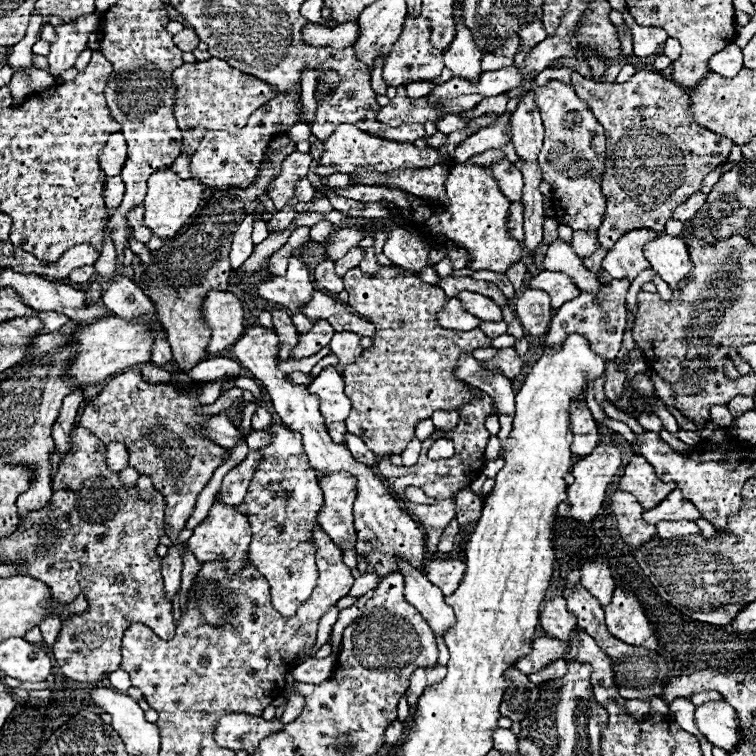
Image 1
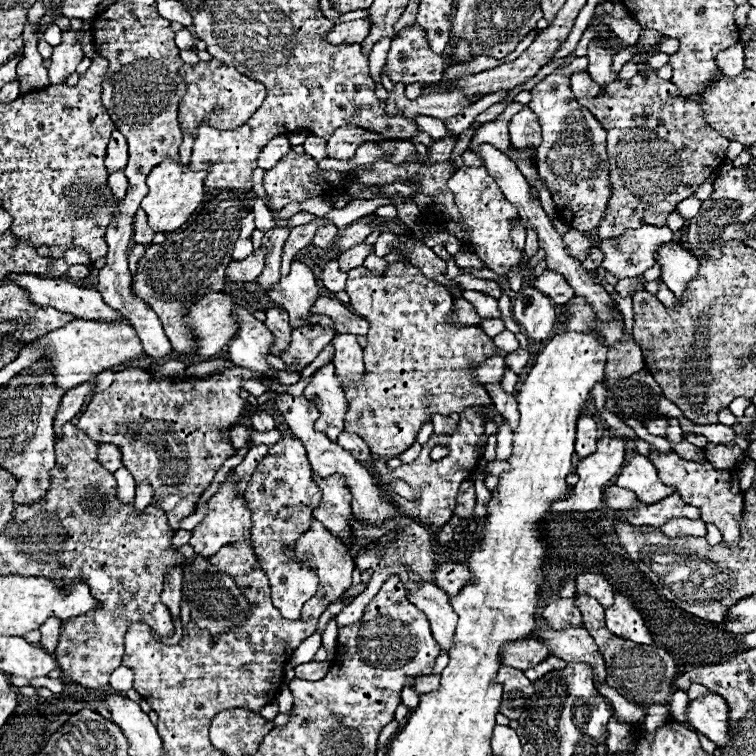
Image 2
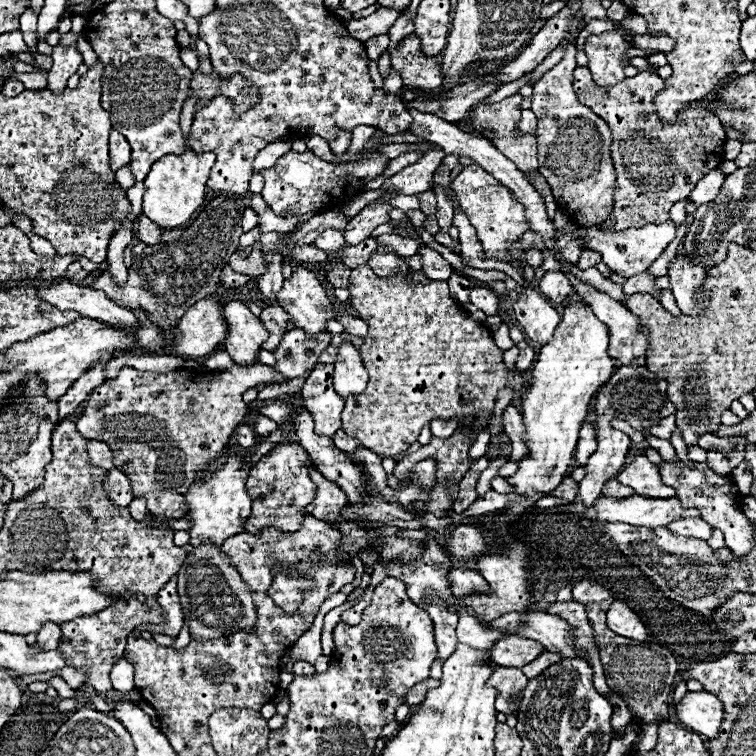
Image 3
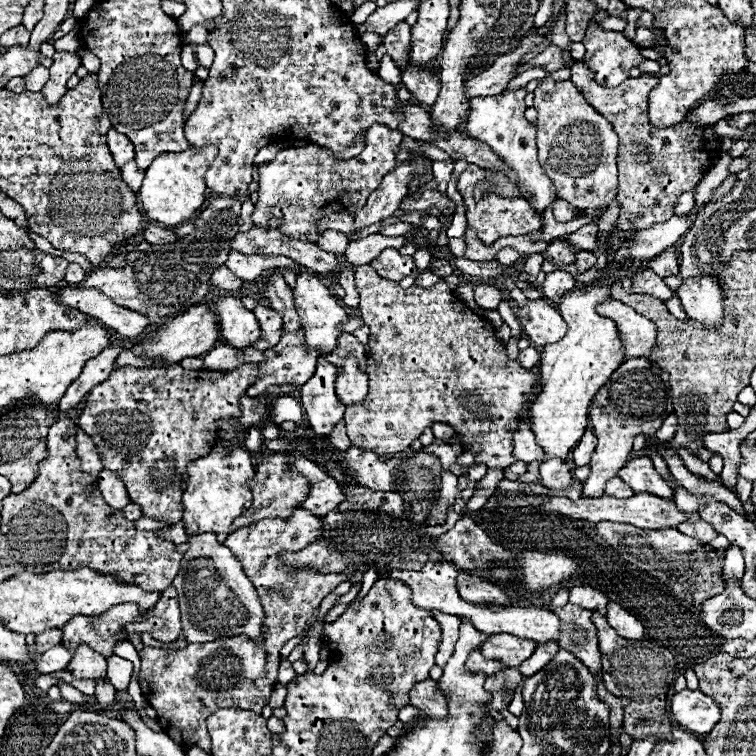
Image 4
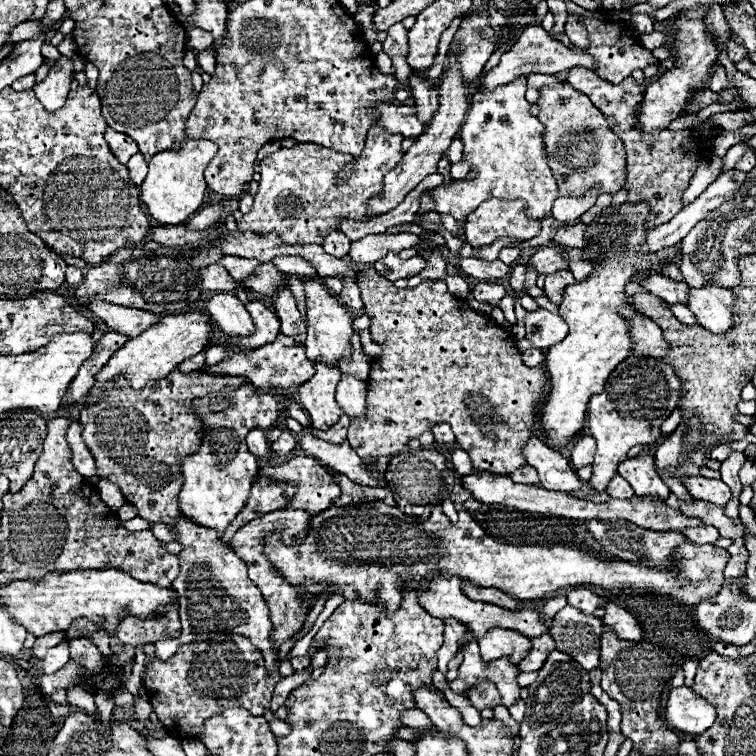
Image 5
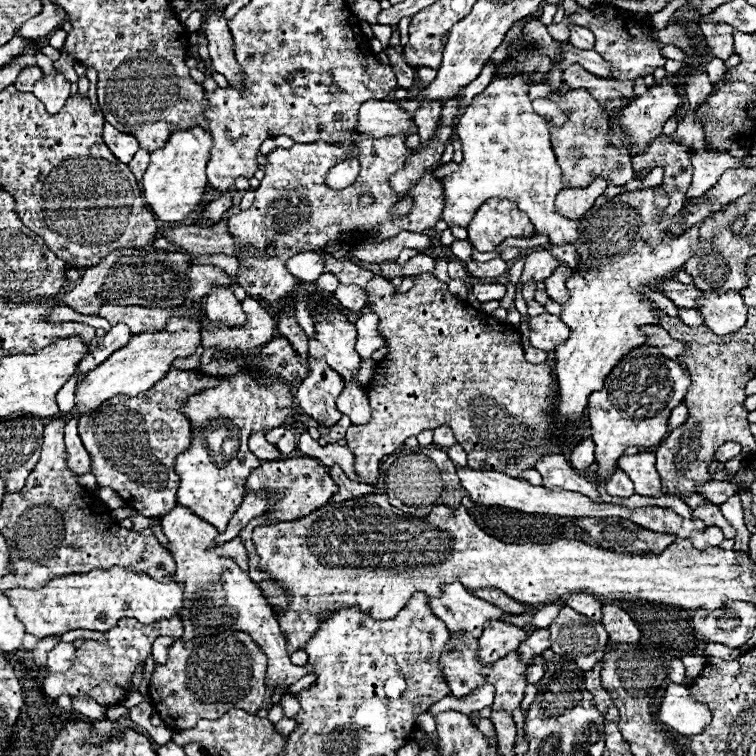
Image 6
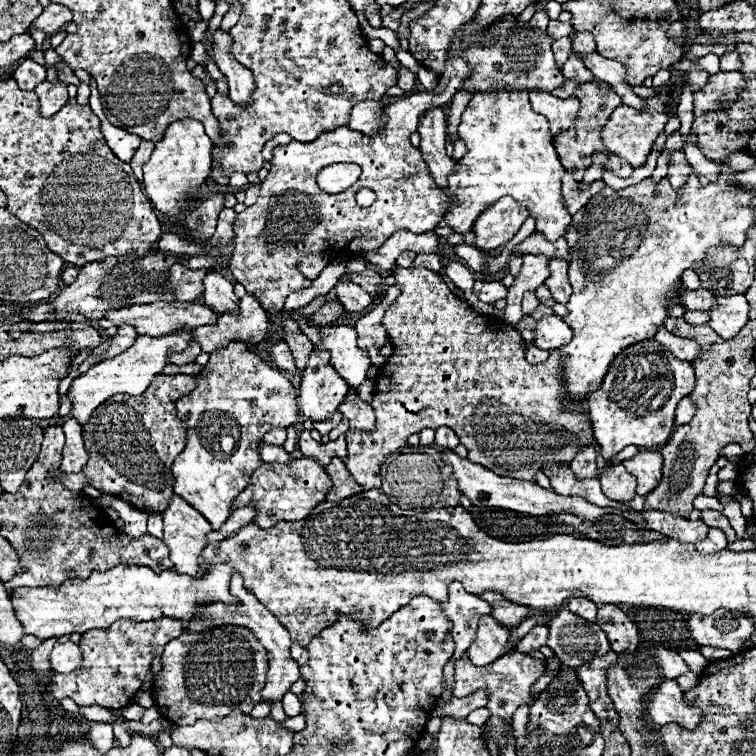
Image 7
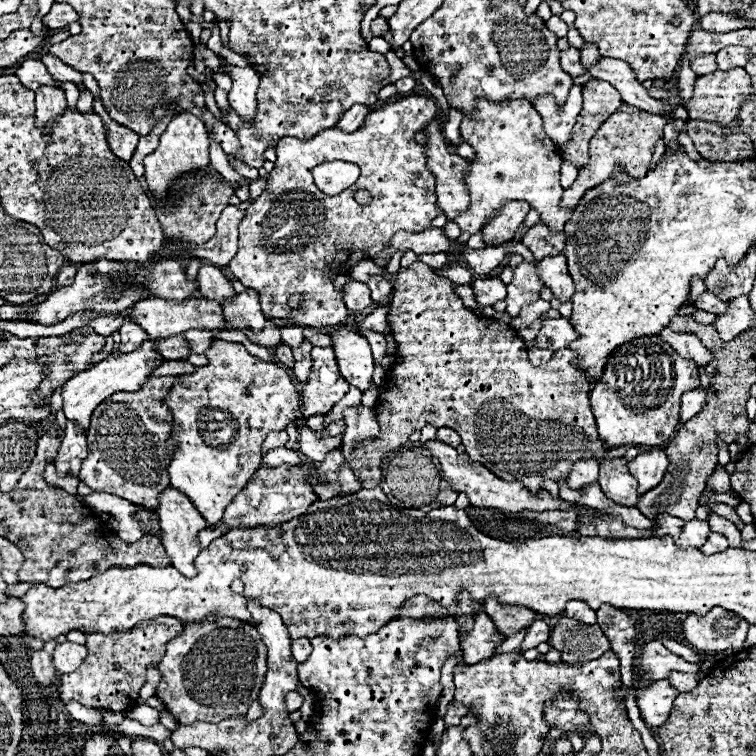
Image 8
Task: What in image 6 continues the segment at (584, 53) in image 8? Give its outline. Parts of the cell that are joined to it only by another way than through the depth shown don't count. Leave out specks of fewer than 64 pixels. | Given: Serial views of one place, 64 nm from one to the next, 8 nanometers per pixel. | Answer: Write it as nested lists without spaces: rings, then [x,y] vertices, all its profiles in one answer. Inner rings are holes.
[[[568,24],[570,28],[570,40],[568,44],[580,48],[580,50],[592,50],[594,48],[594,34],[587,28],[576,26],[576,24]]]

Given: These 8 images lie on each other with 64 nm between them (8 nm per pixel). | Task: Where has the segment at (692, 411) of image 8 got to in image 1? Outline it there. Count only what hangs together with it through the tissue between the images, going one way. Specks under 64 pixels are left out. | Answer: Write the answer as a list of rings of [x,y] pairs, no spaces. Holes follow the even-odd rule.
[[[640,414],[640,416],[638,416],[638,422],[640,422],[640,426],[646,428],[646,430],[652,430],[652,432],[660,432],[660,430],[662,430],[662,422],[660,422],[660,418],[654,416],[654,414]]]

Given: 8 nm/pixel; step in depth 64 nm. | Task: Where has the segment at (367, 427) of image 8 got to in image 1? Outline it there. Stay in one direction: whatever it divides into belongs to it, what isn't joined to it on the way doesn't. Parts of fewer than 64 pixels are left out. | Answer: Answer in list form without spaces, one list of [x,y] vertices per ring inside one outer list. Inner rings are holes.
[[[336,332],[332,336],[332,342],[330,342],[330,348],[332,352],[338,356],[340,360],[340,366],[338,366],[338,372],[344,370],[344,366],[352,360],[356,360],[360,356],[360,352],[364,350],[362,344],[360,344],[360,336],[352,334],[352,332]]]

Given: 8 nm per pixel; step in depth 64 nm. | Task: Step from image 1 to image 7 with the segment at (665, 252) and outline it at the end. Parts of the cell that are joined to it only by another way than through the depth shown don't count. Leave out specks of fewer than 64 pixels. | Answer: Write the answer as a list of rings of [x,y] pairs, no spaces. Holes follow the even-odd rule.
[[[734,294],[728,298],[716,296],[716,304],[718,304],[716,308],[708,310],[710,314],[708,326],[724,340],[730,340],[748,322],[748,302],[744,294]]]

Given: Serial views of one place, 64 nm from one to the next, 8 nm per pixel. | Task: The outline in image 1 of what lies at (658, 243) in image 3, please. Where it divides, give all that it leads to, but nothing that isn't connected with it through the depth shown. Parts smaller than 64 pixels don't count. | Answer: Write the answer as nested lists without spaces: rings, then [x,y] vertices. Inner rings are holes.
[[[632,230],[622,236],[616,246],[604,258],[604,270],[610,272],[612,278],[620,280],[634,280],[642,270],[648,270],[650,264],[644,260],[642,248],[648,240],[656,238],[658,234],[650,230]]]

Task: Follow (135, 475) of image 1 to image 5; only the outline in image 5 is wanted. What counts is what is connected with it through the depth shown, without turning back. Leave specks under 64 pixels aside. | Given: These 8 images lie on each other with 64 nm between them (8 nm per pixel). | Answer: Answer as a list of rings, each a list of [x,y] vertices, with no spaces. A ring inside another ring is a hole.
[[[100,478],[100,482],[98,482],[96,486],[98,486],[98,492],[100,492],[100,498],[102,498],[112,510],[118,510],[118,508],[122,508],[122,506],[126,504],[122,490],[120,490],[116,484],[110,484],[110,480],[102,480],[102,478]]]

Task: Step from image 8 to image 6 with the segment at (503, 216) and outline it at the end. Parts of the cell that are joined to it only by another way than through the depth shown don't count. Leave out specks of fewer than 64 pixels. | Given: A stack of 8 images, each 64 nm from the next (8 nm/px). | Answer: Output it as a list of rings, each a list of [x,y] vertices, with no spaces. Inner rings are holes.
[[[486,200],[468,224],[468,240],[478,252],[490,252],[506,238],[520,236],[536,236],[536,228],[510,200]]]

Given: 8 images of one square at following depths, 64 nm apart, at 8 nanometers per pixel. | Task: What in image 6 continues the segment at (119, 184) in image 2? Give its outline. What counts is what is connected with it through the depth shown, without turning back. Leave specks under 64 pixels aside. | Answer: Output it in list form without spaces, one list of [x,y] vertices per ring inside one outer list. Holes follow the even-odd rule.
[[[142,148],[134,154],[134,158],[132,158],[132,162],[128,164],[130,166],[130,170],[132,170],[132,174],[136,176],[136,180],[140,182],[142,180],[142,176],[144,176],[144,172],[146,172],[146,168],[148,168],[148,152],[144,152]]]

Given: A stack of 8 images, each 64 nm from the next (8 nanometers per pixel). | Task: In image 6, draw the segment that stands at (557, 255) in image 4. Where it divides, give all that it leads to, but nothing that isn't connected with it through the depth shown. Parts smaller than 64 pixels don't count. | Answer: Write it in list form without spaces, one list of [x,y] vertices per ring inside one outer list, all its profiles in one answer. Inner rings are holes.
[[[536,250],[536,252],[528,254],[528,258],[524,260],[522,282],[518,288],[522,288],[522,284],[528,280],[540,282],[540,280],[548,278],[556,270],[556,266],[560,266],[560,262],[550,254],[550,250]]]

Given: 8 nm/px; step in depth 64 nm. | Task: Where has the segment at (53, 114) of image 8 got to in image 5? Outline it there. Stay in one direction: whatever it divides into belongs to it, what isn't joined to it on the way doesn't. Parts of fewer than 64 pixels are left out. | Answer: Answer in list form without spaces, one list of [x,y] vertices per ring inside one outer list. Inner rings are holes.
[[[60,56],[56,64],[50,68],[46,80],[34,86],[36,98],[44,104],[44,108],[54,112],[64,106],[64,100],[70,92],[72,74],[74,74],[74,62],[66,56]]]

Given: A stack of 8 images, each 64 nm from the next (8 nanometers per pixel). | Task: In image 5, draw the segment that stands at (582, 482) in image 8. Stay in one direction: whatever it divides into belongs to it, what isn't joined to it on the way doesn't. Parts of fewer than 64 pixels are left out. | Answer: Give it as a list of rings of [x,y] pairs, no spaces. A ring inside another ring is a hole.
[[[586,434],[580,438],[580,442],[572,448],[572,466],[574,468],[582,468],[582,466],[590,466],[594,460],[594,450],[596,450],[596,440]]]

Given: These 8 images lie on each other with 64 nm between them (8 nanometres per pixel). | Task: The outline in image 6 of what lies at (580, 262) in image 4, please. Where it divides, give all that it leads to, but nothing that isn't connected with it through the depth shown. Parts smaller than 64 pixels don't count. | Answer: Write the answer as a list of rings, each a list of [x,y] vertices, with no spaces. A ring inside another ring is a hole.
[[[548,244],[546,248],[548,248],[560,262],[564,262],[568,268],[572,268],[574,272],[580,268],[580,258],[578,258],[574,246],[570,246],[570,244],[562,244],[562,246],[552,246],[552,244]]]

